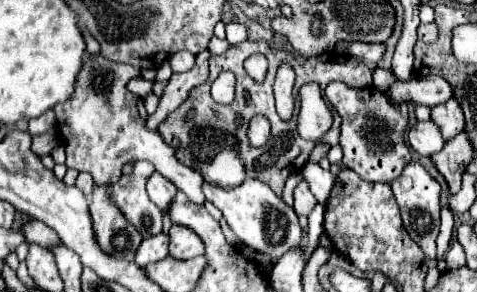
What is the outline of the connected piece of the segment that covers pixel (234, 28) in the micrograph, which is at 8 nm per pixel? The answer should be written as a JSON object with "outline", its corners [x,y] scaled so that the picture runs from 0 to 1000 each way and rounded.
{"outline":[[[476,75],[472,110],[476,110],[476,144],[480,151],[501,151],[501,144],[518,137],[518,96],[501,75]]]}

